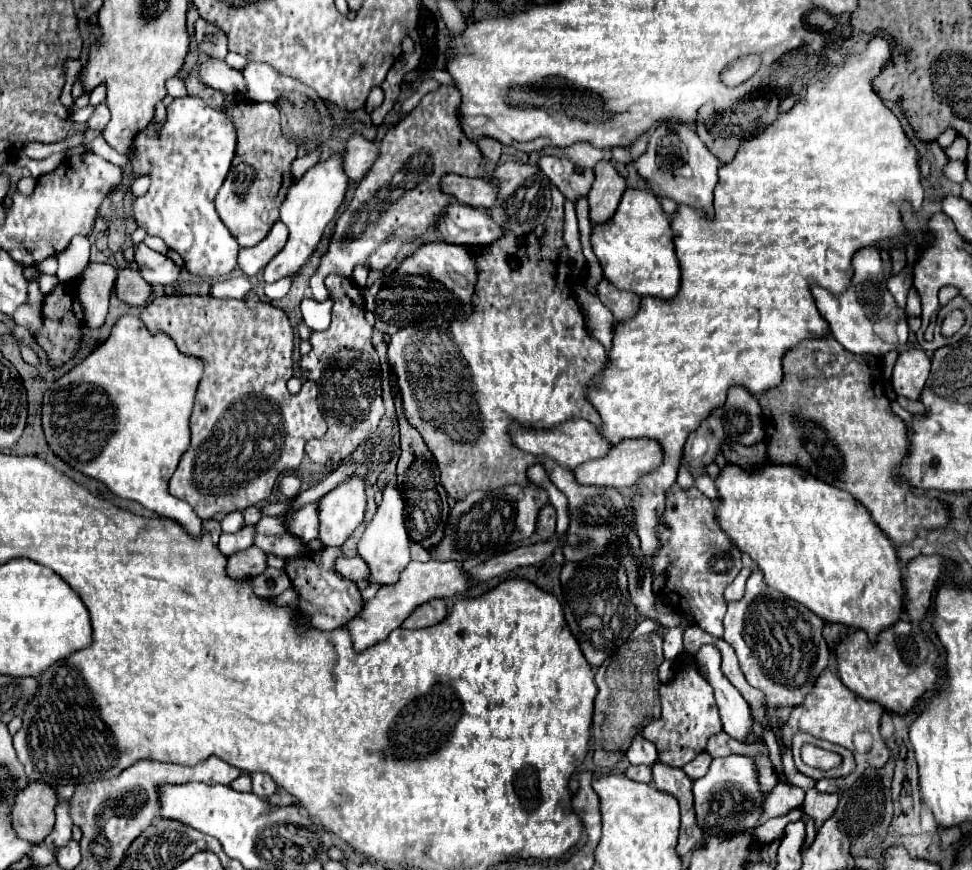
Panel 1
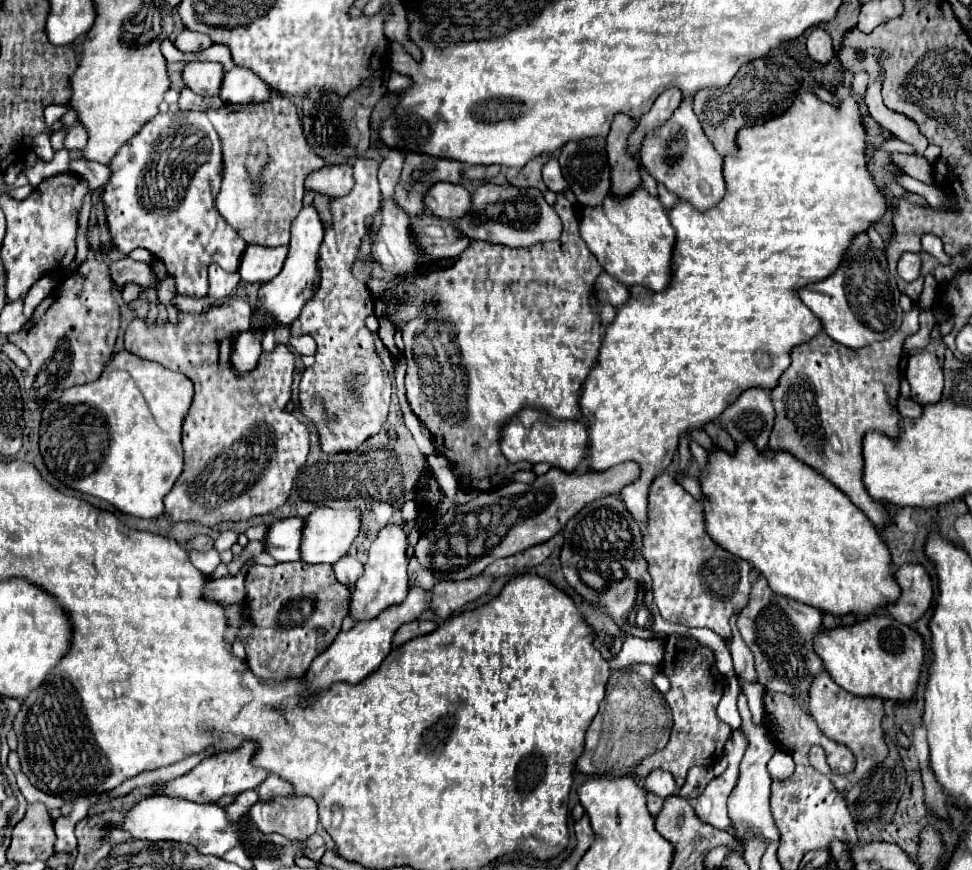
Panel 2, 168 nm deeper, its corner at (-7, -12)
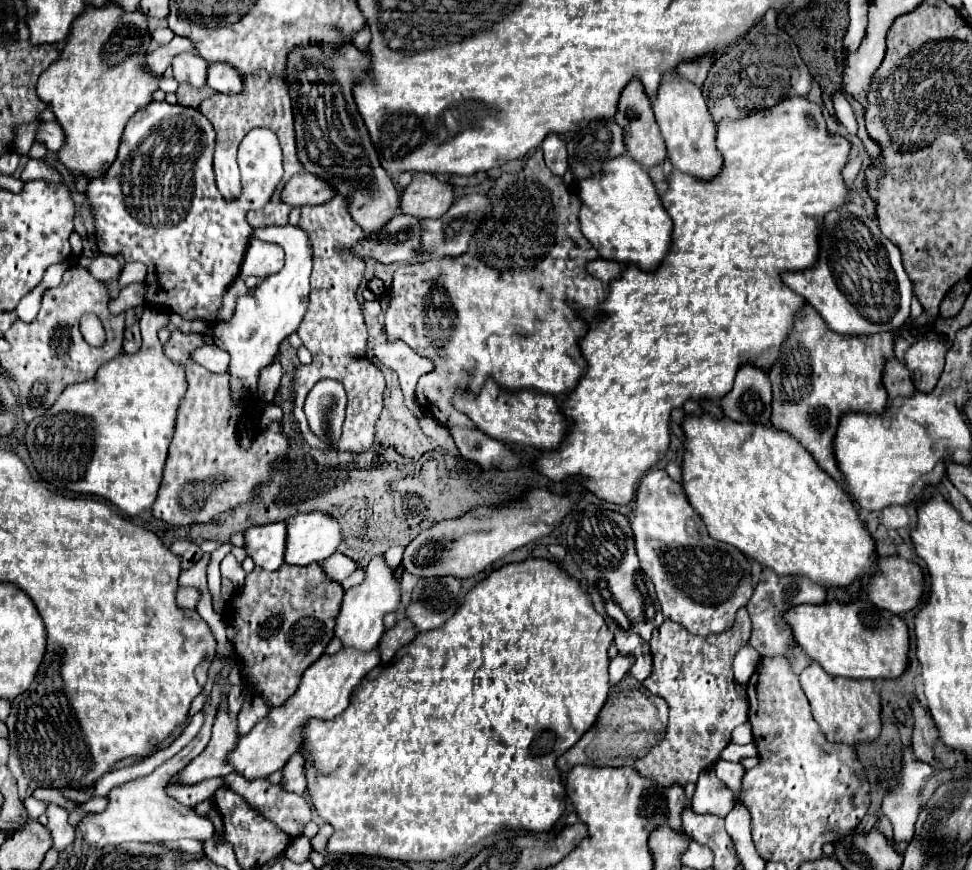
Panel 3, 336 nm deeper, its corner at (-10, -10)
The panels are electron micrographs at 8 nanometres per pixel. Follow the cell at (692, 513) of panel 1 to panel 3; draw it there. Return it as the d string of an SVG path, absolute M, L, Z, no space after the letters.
M651 469L647 475L643 475L633 499L629 523L635 535L635 549L641 561L641 569L655 583L663 615L681 623L693 635L705 637L729 629L733 625L737 609L745 607L753 595L749 561L737 547L715 541L707 533L705 523L689 505L681 483L673 481L663 469Z

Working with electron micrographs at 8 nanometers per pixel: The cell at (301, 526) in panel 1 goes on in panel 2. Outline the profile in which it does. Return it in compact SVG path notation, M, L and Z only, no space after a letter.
M288 517L282 521L274 521L270 525L266 543L268 553L276 561L300 561L300 545L302 545L302 529L304 529L302 517Z

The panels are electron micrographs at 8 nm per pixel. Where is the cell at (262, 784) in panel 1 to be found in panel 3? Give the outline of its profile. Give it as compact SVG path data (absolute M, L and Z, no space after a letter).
M295 753L289 763L283 769L283 783L281 787L285 787L291 793L303 795L307 791L307 777L305 777L305 757L303 753Z

